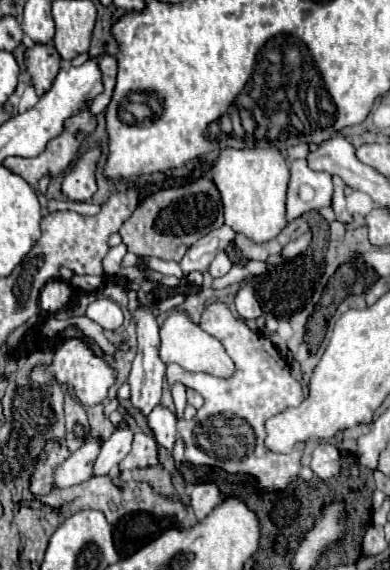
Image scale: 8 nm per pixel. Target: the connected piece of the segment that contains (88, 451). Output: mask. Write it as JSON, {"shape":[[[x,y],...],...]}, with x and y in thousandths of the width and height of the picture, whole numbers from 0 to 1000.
{"shape":[[[218,774],[192,795],[182,795],[136,833],[136,854],[141,858],[172,858],[187,851],[203,851],[233,837],[238,812],[254,798],[254,774]]]}

